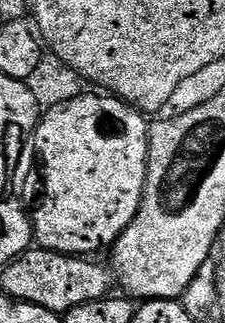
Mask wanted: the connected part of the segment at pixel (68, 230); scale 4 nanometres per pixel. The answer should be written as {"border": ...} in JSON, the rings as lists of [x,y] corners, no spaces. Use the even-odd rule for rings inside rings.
{"border":[[[80,93],[74,99],[65,101],[61,105],[50,108],[40,118],[39,127],[33,136],[33,146],[35,148],[35,166],[33,168],[35,183],[35,208],[30,208],[31,226],[33,228],[33,239],[44,251],[56,251],[62,255],[78,255],[80,257],[94,256],[94,251],[110,248],[121,237],[121,233],[137,217],[137,209],[143,200],[143,190],[147,180],[147,133],[149,123],[144,112],[134,108],[130,103],[124,103],[118,97],[112,97],[107,93],[95,93],[99,95],[86,95]]]}

